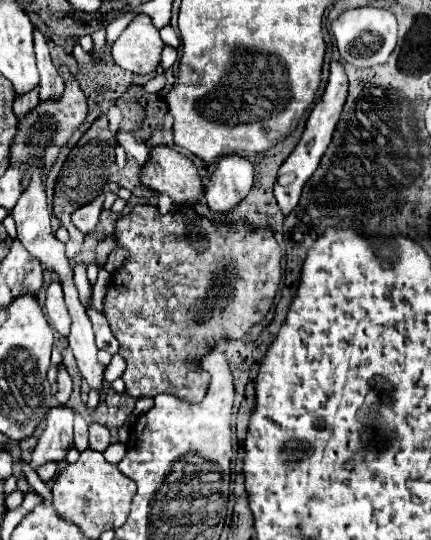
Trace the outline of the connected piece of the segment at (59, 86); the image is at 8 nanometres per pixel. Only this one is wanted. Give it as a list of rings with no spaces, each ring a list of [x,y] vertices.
[[[39,28],[33,30],[33,40],[35,40],[35,54],[37,54],[37,68],[41,74],[41,82],[39,82],[39,92],[41,92],[41,100],[47,98],[59,98],[63,94],[63,80],[57,74],[57,68],[51,62],[49,56],[49,48],[47,48],[47,40],[41,34]]]

